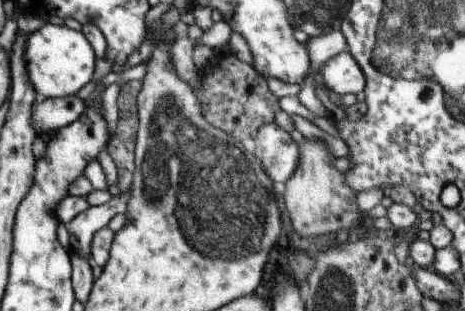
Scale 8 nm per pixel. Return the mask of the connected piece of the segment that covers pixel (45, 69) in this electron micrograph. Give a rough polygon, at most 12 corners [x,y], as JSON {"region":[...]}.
{"region":[[80,31],[27,35],[24,68],[42,99],[76,94],[96,56]]}

